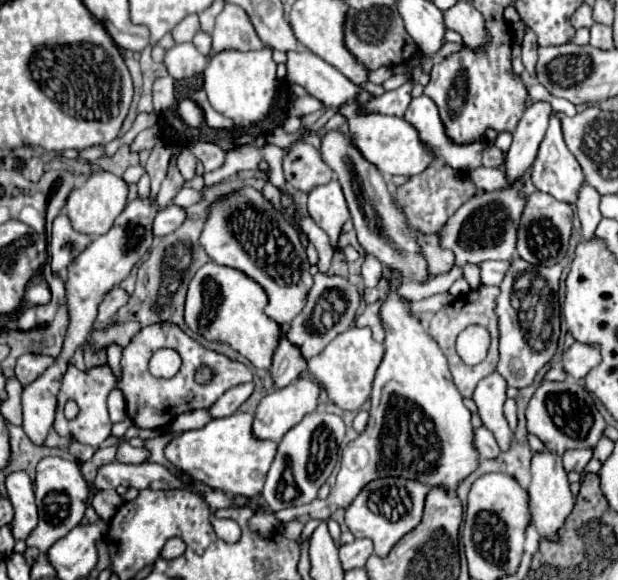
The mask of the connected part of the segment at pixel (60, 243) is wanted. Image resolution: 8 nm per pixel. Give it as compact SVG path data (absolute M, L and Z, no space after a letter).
M58 215L52 223L52 271L64 275L68 263L88 245L90 237L76 233L66 215Z

